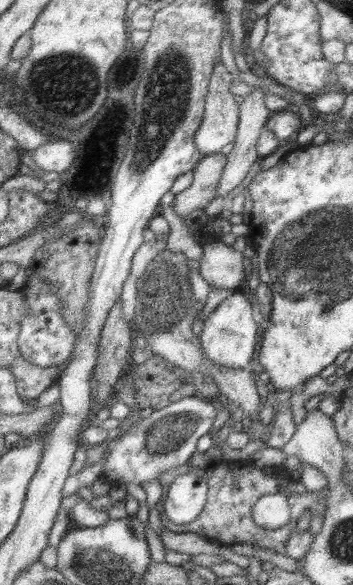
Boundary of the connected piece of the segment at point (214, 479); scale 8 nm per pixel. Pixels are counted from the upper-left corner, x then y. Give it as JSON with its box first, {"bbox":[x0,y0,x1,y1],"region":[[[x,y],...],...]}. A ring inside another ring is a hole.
{"bbox":[156,457,326,556],"region":[[[249,457],[243,461],[222,459],[211,469],[199,469],[189,464],[170,468],[168,472],[162,472],[158,476],[158,481],[164,492],[162,498],[159,499],[159,502],[156,504],[160,522],[164,528],[171,532],[192,532],[207,541],[216,541],[221,544],[228,544],[232,541],[235,543],[251,544],[253,547],[265,550],[267,556],[270,554],[283,553],[282,546],[285,545],[288,536],[295,530],[295,522],[298,518],[304,516],[310,517],[312,514],[322,516],[324,500],[326,499],[326,488],[319,492],[305,491],[301,495],[289,495],[286,498],[290,508],[290,517],[287,524],[276,529],[263,528],[257,526],[251,520],[250,512],[252,505],[255,504],[256,501],[255,496],[259,496],[259,492],[279,493],[279,485],[283,486],[281,492],[284,492],[284,486],[289,482],[288,476],[290,472],[283,466],[283,463],[274,465],[271,470],[272,474],[265,476],[265,474],[262,474],[261,469],[251,464]],[[186,472],[197,472],[197,474],[201,475],[201,478],[208,484],[206,503],[201,509],[200,514],[189,522],[189,524],[175,524],[166,517],[163,511],[164,497],[170,482],[177,475],[185,474]]]}

